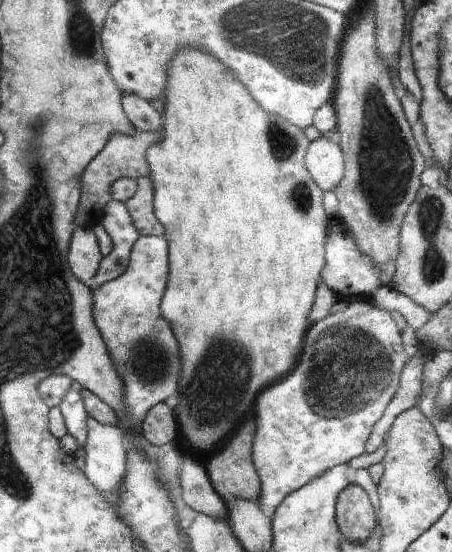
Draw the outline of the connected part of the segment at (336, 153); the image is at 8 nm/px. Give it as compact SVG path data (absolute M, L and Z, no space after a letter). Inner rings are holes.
M327 137L316 138L309 145L304 163L321 190L332 191L344 177L344 153L339 144Z

